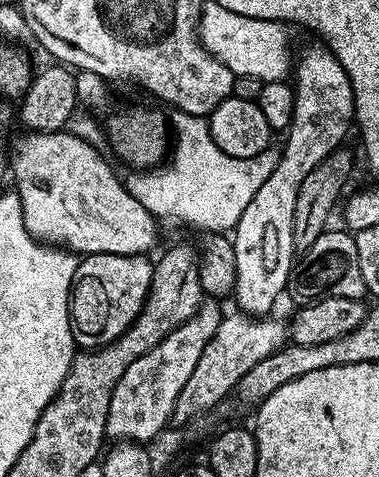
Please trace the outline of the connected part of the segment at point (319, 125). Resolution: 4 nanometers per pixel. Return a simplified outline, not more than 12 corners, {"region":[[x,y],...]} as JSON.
{"region":[[326,46],[298,53],[273,174],[233,229],[238,311],[260,318],[297,259],[293,206],[353,128]]}

